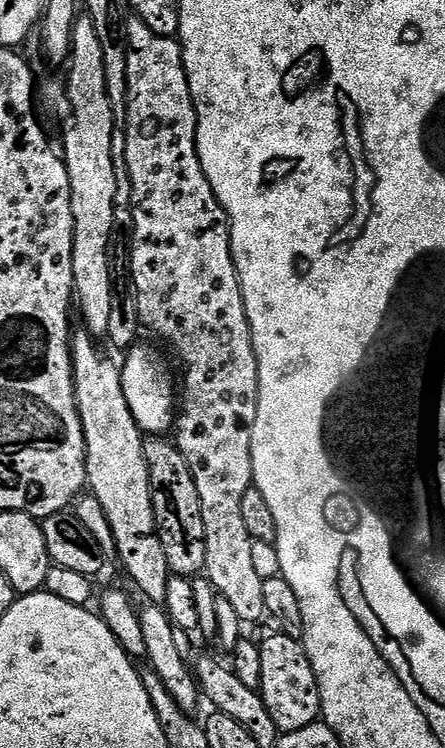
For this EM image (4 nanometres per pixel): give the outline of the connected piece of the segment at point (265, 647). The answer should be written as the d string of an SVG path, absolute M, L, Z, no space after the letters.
M277 632L259 645L262 658L262 682L259 691L280 732L302 730L321 719L320 691L303 643L285 632Z

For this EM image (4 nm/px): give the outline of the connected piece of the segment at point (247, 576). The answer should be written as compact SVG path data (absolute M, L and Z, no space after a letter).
M132 18L127 21L126 24L126 43L128 45L128 61L126 62L126 74L128 75L128 87L126 89L126 95L128 95L128 125L126 125L126 166L130 170L130 182L132 183L132 223L130 225L130 231L132 231L132 260L130 259L130 275L132 277L132 291L138 302L138 318L141 325L145 329L148 328L156 336L161 336L174 351L180 355L180 360L184 363L184 388L182 384L182 391L178 396L178 415L176 417L176 423L174 425L174 439L176 444L182 450L182 458L186 458L186 466L190 466L190 474L194 474L194 486L198 486L198 498L202 502L202 526L206 526L206 566L204 572L206 578L212 583L212 587L216 589L216 595L226 598L226 602L230 602L230 606L234 606L234 610L238 613L238 618L245 625L256 624L260 619L265 619L266 616L266 601L262 595L262 586L264 581L262 578L258 578L254 567L254 561L252 557L252 551L250 550L253 540L250 538L250 534L246 530L246 525L242 519L242 497L246 494L246 490L250 490L254 487L254 481L252 478L252 435L254 434L254 422L258 418L258 394L260 393L260 383L258 382L258 358L256 357L256 351L254 350L254 342L252 341L252 331L250 330L250 322L246 318L246 310L244 309L244 299L242 298L242 290L240 289L240 279L236 273L236 267L234 266L234 258L232 257L232 230L228 223L228 214L225 212L223 206L218 202L218 198L214 194L214 190L210 186L210 182L206 178L206 174L202 170L202 162L198 158L198 150L196 149L196 103L194 98L190 94L190 82L188 81L188 75L184 69L184 51L180 48L179 39L171 36L163 36L162 34L156 34L150 26L146 26L146 22L139 18Z

